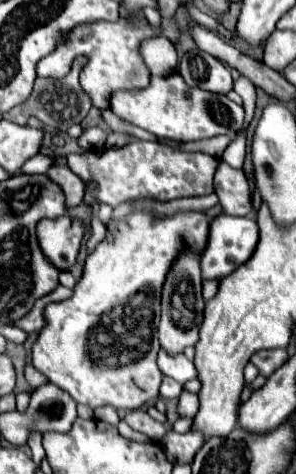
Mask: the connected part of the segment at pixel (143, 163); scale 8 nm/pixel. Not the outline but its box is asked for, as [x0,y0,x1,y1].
[67,141,217,207]

